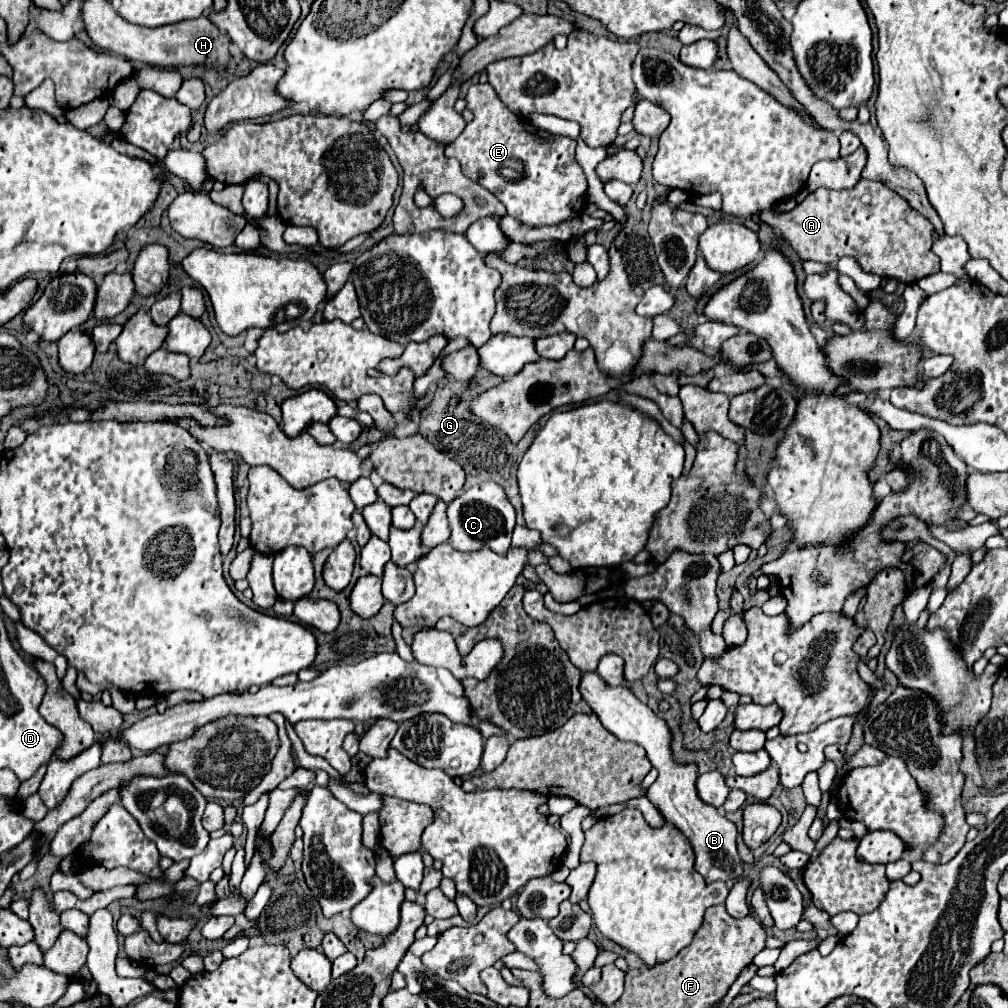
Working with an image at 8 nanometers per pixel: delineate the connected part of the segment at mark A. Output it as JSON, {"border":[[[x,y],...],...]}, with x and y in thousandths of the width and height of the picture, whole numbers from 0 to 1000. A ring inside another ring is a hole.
{"border":[[[853,177],[847,187],[839,187],[839,188],[812,187],[808,192],[800,194],[800,198],[792,202],[786,210],[770,212],[768,208],[758,208],[754,216],[766,226],[774,228],[778,238],[784,240],[784,244],[792,250],[796,258],[829,262],[835,254],[845,254],[849,256],[849,260],[855,264],[857,270],[889,276],[897,282],[907,282],[913,276],[919,276],[933,268],[933,258],[925,250],[925,242],[929,238],[925,222],[915,212],[905,208],[901,200],[897,200],[897,196],[893,196],[889,190],[881,188],[873,181]]]}

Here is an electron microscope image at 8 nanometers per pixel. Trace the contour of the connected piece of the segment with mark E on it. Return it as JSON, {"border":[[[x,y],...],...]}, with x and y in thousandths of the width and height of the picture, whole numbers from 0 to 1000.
{"border":[[[486,83],[466,85],[460,99],[470,119],[442,145],[440,153],[452,157],[466,179],[486,188],[508,216],[526,226],[554,224],[571,216],[581,202],[581,175],[569,159],[571,139],[550,135],[508,113]]]}

